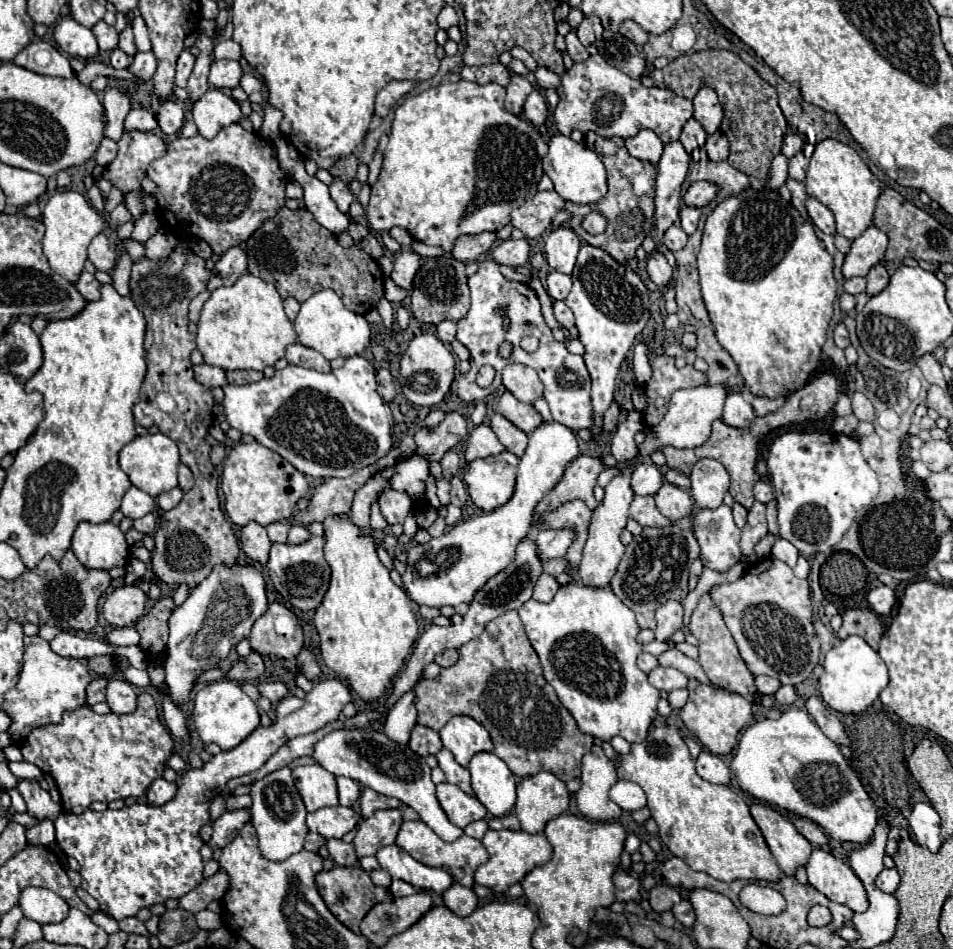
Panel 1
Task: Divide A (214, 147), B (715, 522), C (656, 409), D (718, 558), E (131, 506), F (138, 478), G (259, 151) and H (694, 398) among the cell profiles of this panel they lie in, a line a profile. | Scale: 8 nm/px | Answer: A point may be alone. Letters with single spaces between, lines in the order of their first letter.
A G
B D
C
E
F
H

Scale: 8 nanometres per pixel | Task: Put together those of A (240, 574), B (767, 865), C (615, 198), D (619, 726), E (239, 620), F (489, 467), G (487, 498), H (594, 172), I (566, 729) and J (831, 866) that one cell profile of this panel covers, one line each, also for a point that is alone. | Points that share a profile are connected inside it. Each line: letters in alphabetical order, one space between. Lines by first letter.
A E
B
C
D
F G
H
I
J

